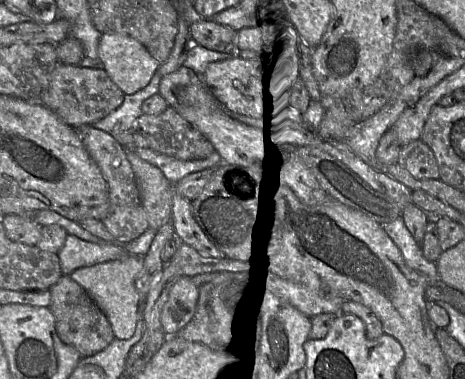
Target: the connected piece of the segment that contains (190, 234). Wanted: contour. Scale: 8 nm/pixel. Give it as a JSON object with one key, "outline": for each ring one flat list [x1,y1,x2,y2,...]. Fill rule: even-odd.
{"outline":[[176,191,172,199,172,218,170,223,174,228,175,236,181,243,190,245,205,257,226,257,207,238,195,221,190,201]]}

